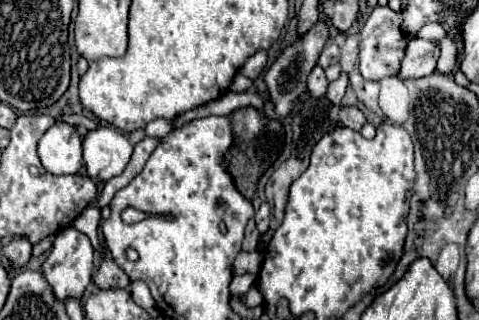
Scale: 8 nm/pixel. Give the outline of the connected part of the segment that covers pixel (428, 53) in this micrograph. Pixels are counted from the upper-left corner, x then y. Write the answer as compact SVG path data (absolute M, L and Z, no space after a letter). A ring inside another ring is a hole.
M412 39L406 47L406 55L400 67L400 79L418 79L426 77L436 69L436 61L440 55L440 47L426 39Z

